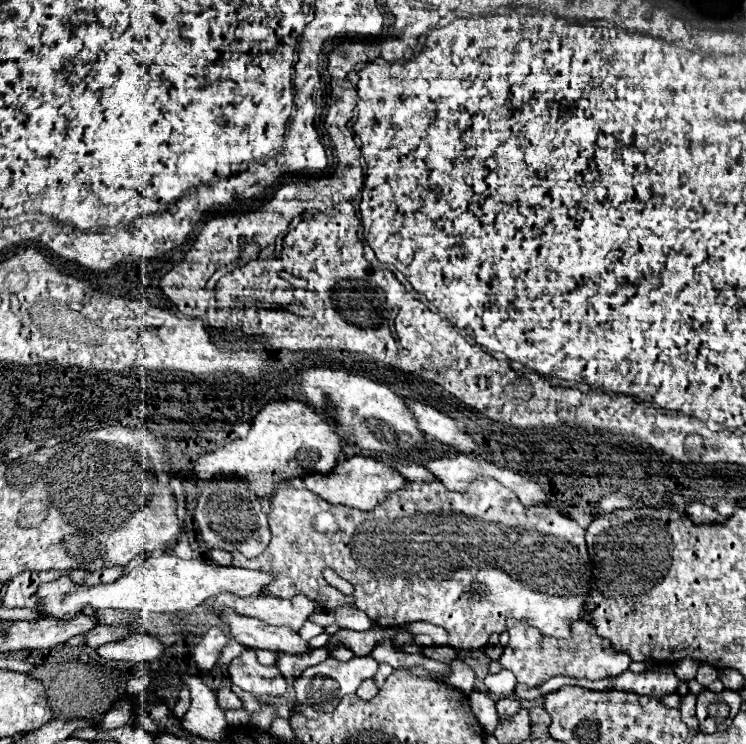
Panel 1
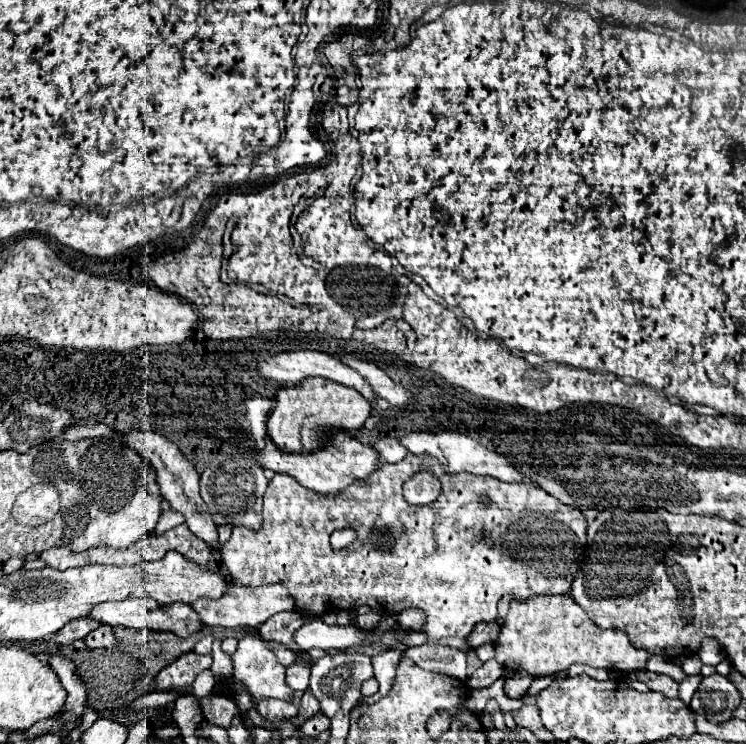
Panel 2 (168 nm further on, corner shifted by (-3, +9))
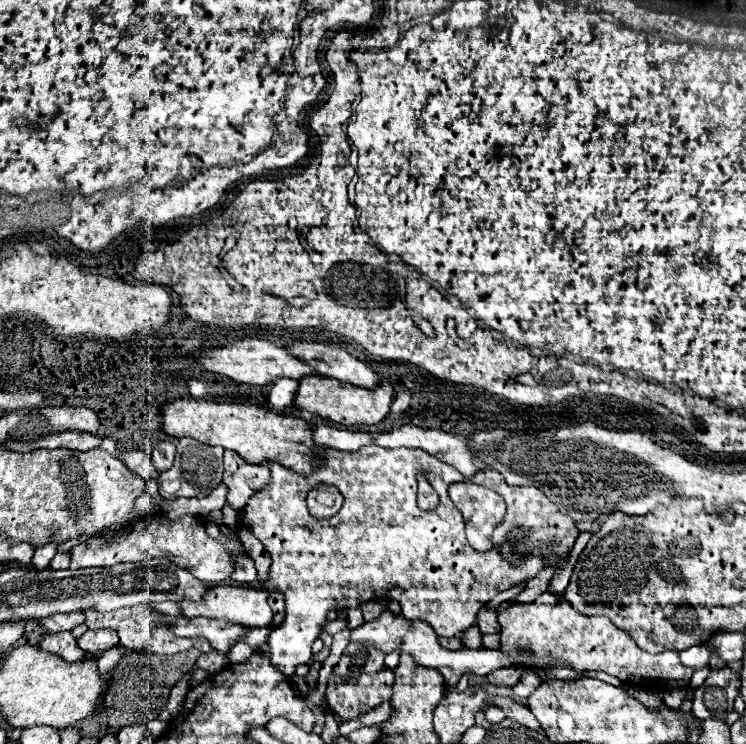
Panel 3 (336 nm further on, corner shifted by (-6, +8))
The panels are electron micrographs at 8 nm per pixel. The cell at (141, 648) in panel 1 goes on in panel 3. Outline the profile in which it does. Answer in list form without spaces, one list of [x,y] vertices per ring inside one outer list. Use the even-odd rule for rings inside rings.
[[[88,630],[78,638],[78,646],[86,654],[100,656],[102,652],[110,650],[112,646],[118,646],[118,634],[114,630]]]

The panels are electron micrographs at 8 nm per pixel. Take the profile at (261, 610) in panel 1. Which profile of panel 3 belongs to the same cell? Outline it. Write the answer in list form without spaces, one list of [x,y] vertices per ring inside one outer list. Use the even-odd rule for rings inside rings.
[[[218,584],[208,590],[202,604],[180,604],[186,618],[204,616],[214,620],[226,620],[246,626],[268,626],[272,622],[272,612],[268,604],[268,594],[248,586]]]

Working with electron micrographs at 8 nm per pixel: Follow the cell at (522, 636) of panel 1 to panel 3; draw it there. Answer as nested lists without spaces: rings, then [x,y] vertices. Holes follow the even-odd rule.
[[[544,592],[544,594],[540,594],[534,602],[528,602],[528,604],[520,604],[520,602],[516,602],[516,604],[510,604],[506,610],[502,610],[500,614],[498,614],[498,622],[500,622],[500,650],[504,652],[504,654],[510,654],[512,658],[516,658],[516,662],[518,662],[518,656],[520,658],[524,658],[524,656],[534,656],[534,658],[554,658],[554,660],[564,660],[564,662],[568,662],[570,664],[570,668],[572,670],[578,670],[578,672],[582,672],[582,670],[602,670],[602,672],[606,672],[606,674],[612,674],[612,676],[616,676],[616,678],[620,678],[620,680],[624,680],[624,682],[628,682],[628,684],[636,684],[636,686],[670,686],[670,684],[674,684],[674,688],[688,688],[688,684],[690,684],[690,676],[692,676],[692,670],[690,668],[682,668],[682,662],[678,660],[678,654],[676,652],[662,652],[662,654],[648,654],[648,652],[644,652],[644,650],[640,650],[636,644],[634,644],[634,640],[630,638],[630,634],[628,632],[622,632],[620,628],[616,628],[610,620],[606,620],[606,616],[586,616],[586,614],[580,614],[580,612],[576,612],[576,608],[562,596],[562,594],[554,594],[554,592]]]

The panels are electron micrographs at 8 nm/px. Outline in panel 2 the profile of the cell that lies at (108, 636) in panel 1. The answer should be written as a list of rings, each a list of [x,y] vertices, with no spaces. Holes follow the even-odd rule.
[[[77,617],[67,621],[59,633],[55,633],[55,643],[59,645],[69,645],[75,639],[83,639],[87,633],[91,633],[93,629],[97,629],[101,623],[95,623],[95,619],[87,619],[87,617]]]

